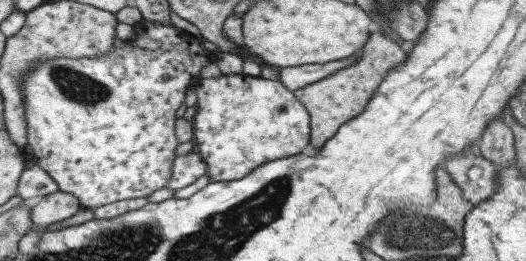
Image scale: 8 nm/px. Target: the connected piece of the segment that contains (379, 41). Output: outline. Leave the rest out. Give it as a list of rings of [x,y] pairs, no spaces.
[[[379,30],[372,32],[358,52],[357,62],[349,64],[347,68],[339,70],[337,74],[331,74],[319,82],[315,81],[315,84],[294,92],[297,98],[308,107],[308,111],[312,115],[312,145],[317,151],[335,137],[339,129],[350,122],[351,118],[363,112],[365,104],[369,102],[371,94],[381,84],[385,74],[395,66],[401,66],[408,57],[408,54],[401,50],[399,43],[395,42],[393,38],[381,34]]]

